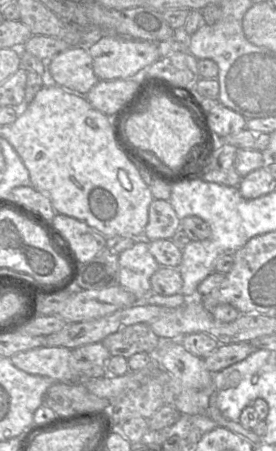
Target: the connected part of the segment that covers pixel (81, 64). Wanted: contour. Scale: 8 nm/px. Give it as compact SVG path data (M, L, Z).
M86 45L71 46L58 53L48 62L48 69L48 81L82 94L88 93L99 81Z

